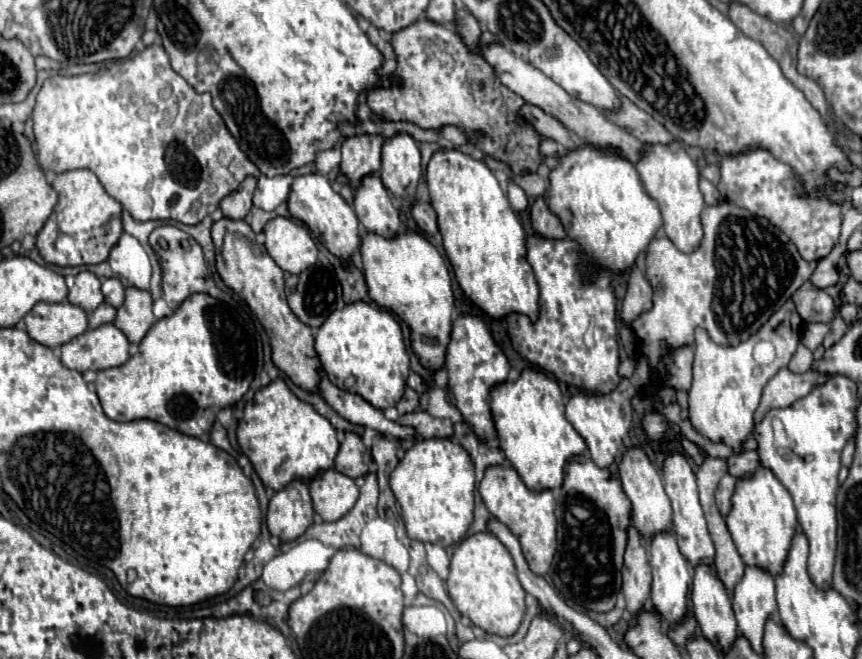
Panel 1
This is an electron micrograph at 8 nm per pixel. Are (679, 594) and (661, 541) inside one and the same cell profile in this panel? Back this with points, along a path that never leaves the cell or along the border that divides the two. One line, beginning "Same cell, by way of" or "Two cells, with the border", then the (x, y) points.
Same cell, by way of (670, 567)

